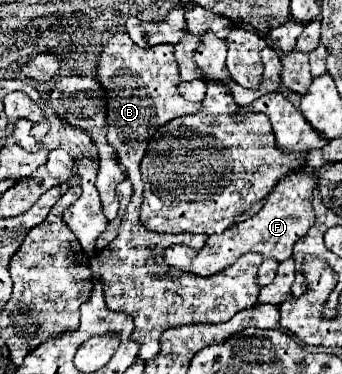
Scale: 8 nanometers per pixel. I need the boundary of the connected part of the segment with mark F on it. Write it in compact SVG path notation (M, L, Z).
M300 168L286 174L274 190L268 194L266 204L248 220L228 228L222 234L208 236L204 248L196 252L186 245L172 245L164 251L164 261L175 270L192 272L198 276L210 276L232 264L238 256L246 252L260 252L262 256L272 256L276 260L286 260L292 256L292 246L312 228L312 192L316 188L316 172L310 168Z

